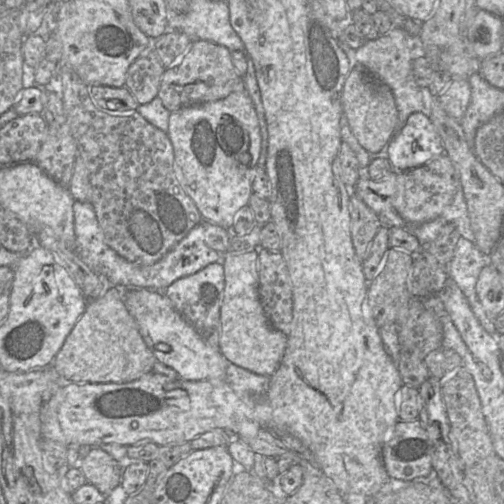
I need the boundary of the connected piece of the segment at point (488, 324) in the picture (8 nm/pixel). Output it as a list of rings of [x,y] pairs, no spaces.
[[[460,238],[452,259],[446,266],[449,279],[455,282],[467,298],[473,313],[483,328],[490,334],[496,332],[495,319],[483,308],[476,292],[481,270],[491,264],[490,255],[482,253],[475,243]]]

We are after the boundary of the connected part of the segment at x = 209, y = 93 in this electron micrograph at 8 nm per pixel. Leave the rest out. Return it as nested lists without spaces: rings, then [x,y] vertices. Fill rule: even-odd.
[[[192,40],[179,61],[165,68],[157,96],[167,110],[174,112],[184,107],[221,100],[232,92],[240,91],[246,91],[245,83],[243,77],[236,73],[230,50],[213,42]]]

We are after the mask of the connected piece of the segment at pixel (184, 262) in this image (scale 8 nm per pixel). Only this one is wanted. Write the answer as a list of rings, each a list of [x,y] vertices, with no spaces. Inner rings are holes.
[[[74,202],[75,252],[80,259],[99,277],[107,279],[115,286],[146,288],[164,292],[174,281],[195,274],[211,263],[221,261],[223,254],[208,247],[204,241],[204,227],[196,225],[162,259],[152,265],[131,263],[121,257],[105,242],[92,203]]]

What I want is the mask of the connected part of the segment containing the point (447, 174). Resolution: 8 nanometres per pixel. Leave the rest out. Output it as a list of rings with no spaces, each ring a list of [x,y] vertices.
[[[440,155],[426,164],[397,174],[397,191],[393,209],[409,226],[417,226],[440,216],[459,189],[459,175],[446,155]]]

